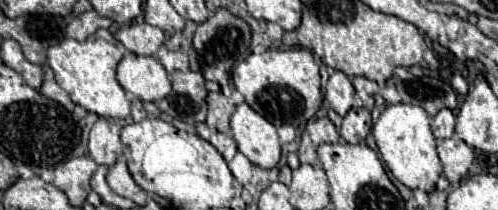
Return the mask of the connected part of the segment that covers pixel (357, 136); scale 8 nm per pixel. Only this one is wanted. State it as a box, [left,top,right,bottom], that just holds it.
[341,108,371,144]

